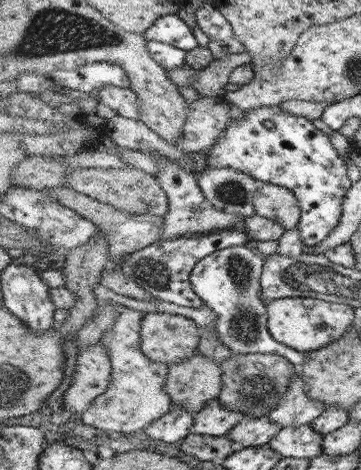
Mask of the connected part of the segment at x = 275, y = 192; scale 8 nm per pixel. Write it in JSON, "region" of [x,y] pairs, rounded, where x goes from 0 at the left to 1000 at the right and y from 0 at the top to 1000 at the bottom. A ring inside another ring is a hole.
{"region":[[[765,391],[723,394],[706,413],[706,449],[776,474],[789,489],[817,485],[831,472],[834,445],[817,411]]]}

